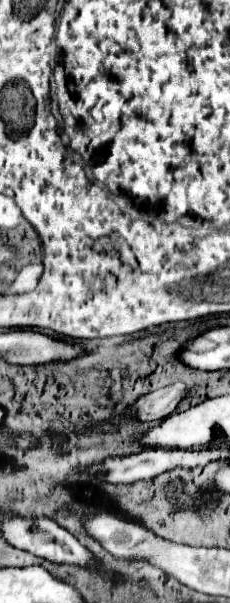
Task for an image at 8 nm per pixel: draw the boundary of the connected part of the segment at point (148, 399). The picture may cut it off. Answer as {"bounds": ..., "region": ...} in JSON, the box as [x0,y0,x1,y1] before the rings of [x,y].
{"bounds":[134,382,186,422],"region":[[[176,382],[172,386],[166,386],[166,388],[160,388],[156,392],[150,392],[146,396],[142,396],[136,404],[134,404],[134,410],[136,412],[136,418],[140,422],[154,422],[154,420],[160,420],[168,414],[172,414],[180,402],[184,400],[186,396],[186,386],[182,382]]]}

